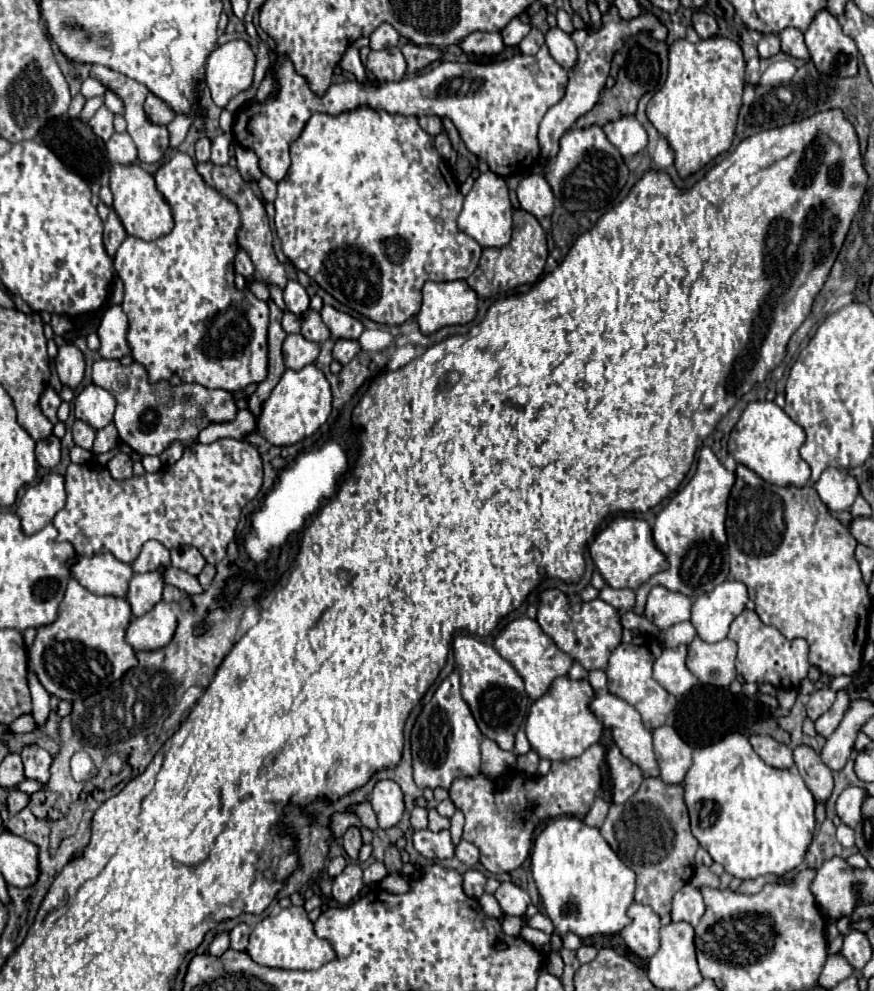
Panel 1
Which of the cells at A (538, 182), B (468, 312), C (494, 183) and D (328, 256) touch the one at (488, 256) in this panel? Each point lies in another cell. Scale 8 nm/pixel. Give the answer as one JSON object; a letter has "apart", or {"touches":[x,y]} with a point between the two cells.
{"A":{"touches":[530,213]},"B":{"touches":[472,288]},"C":{"touches":[510,238]},"D":{"touches":[476,266]}}

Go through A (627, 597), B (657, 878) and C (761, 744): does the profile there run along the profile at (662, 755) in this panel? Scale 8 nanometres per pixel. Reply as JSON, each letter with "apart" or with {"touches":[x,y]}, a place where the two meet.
{"A":"apart","B":{"touches":[668,783]},"C":"apart"}

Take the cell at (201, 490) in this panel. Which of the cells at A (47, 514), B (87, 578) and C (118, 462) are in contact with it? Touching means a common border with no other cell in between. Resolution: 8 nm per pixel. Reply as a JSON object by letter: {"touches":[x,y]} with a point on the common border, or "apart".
{"A":{"touches":[65,500]},"B":{"touches":[102,552]},"C":{"touches":[113,477]}}

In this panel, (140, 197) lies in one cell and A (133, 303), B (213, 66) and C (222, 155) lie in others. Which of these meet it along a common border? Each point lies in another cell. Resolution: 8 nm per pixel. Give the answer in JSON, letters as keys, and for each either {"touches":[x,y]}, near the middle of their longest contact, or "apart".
{"A":{"touches":[170,211]},"B":"apart","C":"apart"}

